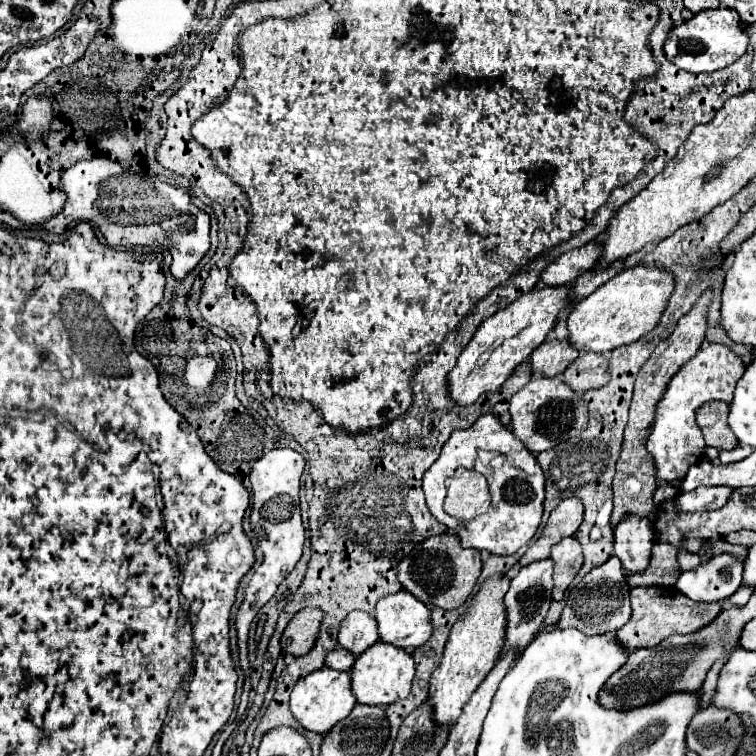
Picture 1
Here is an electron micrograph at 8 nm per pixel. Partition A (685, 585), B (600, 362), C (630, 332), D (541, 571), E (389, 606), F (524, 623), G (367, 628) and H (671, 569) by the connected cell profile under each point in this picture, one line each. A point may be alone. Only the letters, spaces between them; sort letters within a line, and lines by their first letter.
A
B
C
D F
E
G
H

